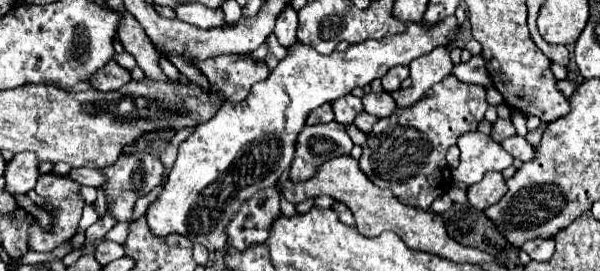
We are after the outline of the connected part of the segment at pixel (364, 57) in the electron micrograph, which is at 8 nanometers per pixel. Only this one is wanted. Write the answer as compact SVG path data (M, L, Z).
M448 16L432 28L410 22L406 24L406 30L396 36L392 34L380 40L364 40L360 44L348 46L346 52L332 52L330 56L322 56L312 46L296 42L292 48L288 48L288 56L272 70L272 74L264 82L256 82L252 86L244 102L240 104L224 102L214 118L196 126L196 130L180 144L178 160L174 162L174 168L168 174L168 182L162 194L158 194L156 200L146 210L148 228L152 230L152 234L158 234L158 236L168 236L168 234L186 236L192 242L204 244L210 252L224 250L226 248L224 226L238 212L244 200L248 200L252 194L256 194L262 188L278 184L282 174L292 164L296 136L304 128L304 122L314 108L350 94L356 86L364 88L372 80L382 78L386 70L390 70L392 66L408 66L414 58L428 54L436 46L450 46L452 42L458 40L458 36L460 36L460 26L456 22L456 16Z

